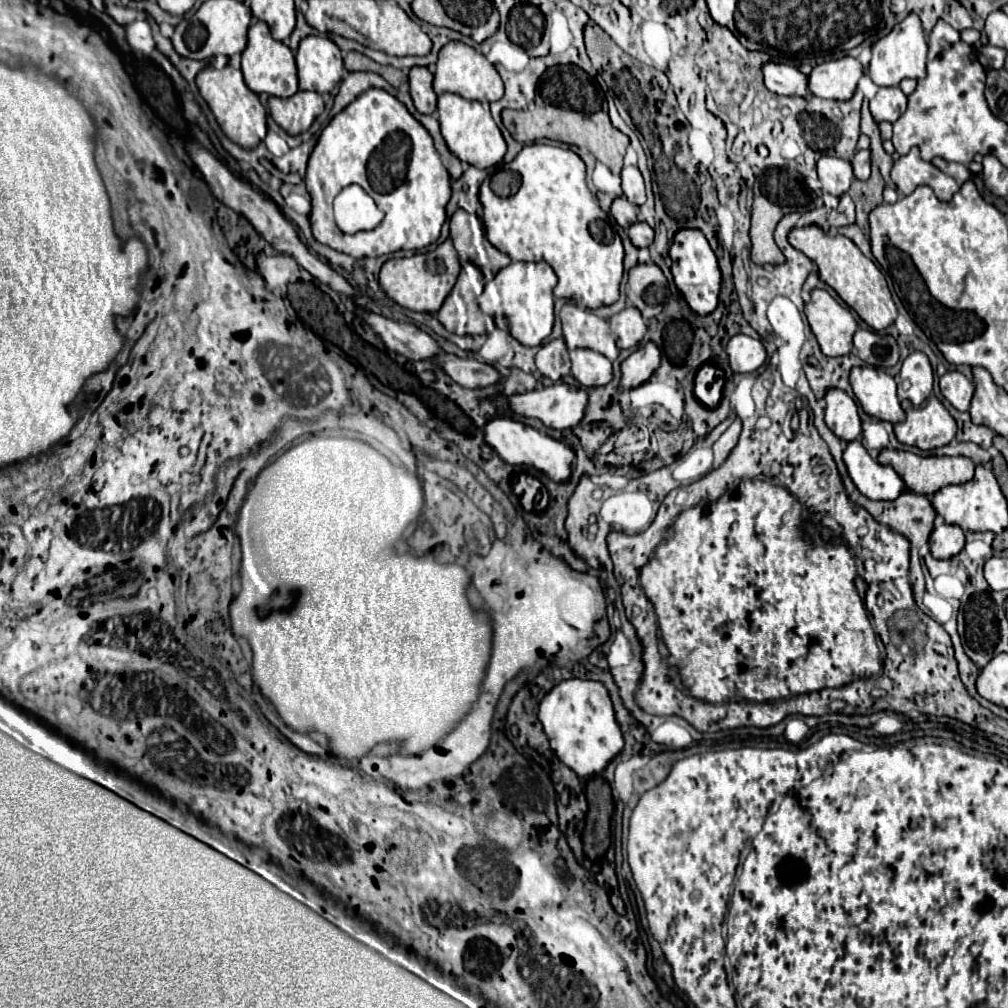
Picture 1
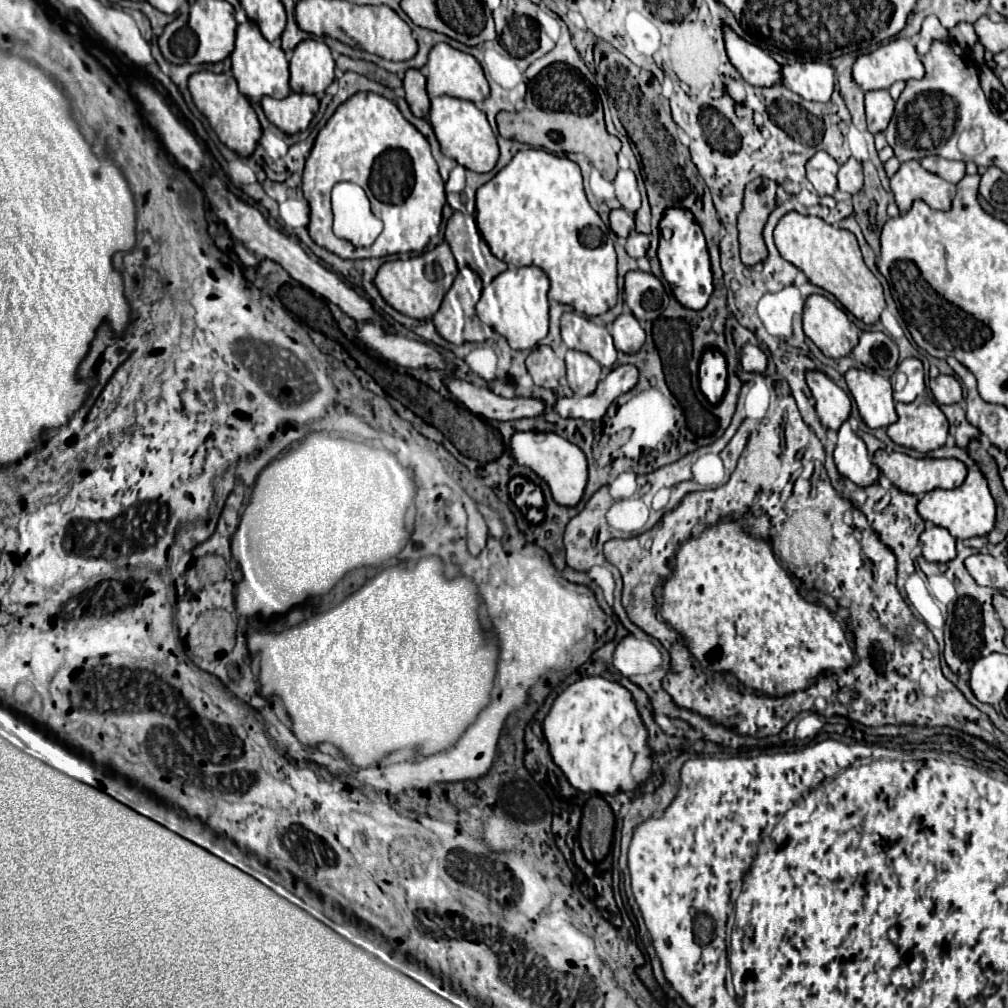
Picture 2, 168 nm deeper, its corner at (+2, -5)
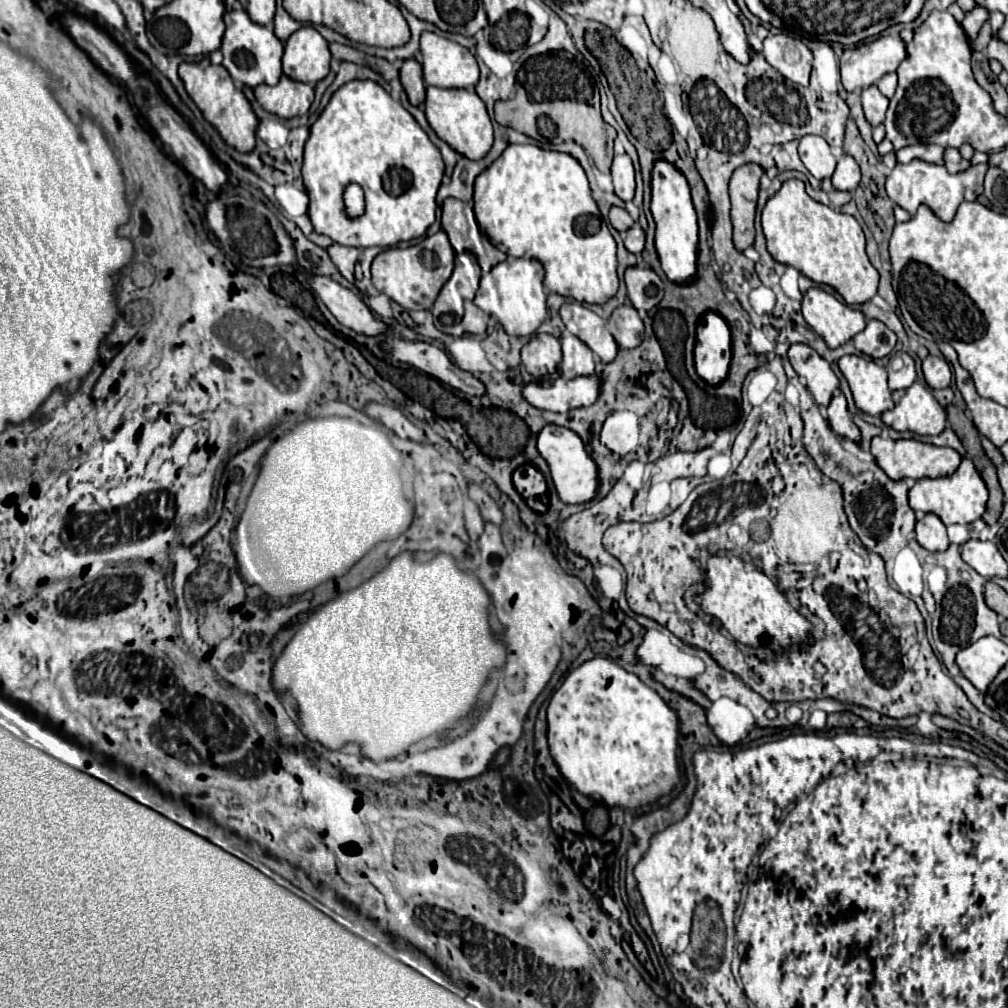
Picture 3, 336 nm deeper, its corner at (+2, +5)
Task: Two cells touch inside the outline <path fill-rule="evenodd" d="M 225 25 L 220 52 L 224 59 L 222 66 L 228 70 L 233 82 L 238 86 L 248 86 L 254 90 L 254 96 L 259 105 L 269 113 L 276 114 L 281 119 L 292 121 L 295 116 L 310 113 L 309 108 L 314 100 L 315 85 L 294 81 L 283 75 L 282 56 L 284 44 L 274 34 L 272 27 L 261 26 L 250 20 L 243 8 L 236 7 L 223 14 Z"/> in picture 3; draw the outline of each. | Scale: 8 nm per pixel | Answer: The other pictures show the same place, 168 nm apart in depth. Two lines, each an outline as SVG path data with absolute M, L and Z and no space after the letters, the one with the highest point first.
M240 7L229 12L225 11L223 21L225 31L219 47L222 56L224 56L221 64L228 70L233 82L240 87L245 85L252 89L259 84L268 84L269 86L278 84L283 75L284 44L274 34L272 27L261 26L261 24L252 22L248 13Z
M285 75L274 86L259 84L253 90L256 100L266 112L289 121L295 116L302 117L310 113L309 108L315 97L315 85L294 81Z

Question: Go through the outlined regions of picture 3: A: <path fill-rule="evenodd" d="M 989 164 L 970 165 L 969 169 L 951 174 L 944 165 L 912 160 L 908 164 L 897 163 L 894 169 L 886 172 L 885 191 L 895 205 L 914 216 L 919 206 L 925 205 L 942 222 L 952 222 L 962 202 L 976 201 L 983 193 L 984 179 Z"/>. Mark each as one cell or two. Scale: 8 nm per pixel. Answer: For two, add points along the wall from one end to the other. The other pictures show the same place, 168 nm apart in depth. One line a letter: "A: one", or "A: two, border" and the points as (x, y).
A: one

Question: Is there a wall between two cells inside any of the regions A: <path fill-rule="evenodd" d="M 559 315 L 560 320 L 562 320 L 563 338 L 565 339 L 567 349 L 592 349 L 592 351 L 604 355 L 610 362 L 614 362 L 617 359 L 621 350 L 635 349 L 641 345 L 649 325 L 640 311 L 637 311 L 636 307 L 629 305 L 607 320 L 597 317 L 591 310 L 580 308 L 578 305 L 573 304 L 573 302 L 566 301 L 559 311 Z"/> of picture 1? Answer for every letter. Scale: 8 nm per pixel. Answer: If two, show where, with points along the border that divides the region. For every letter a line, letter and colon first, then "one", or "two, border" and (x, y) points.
A: two, border (608, 319), (609, 331), (620, 350)

